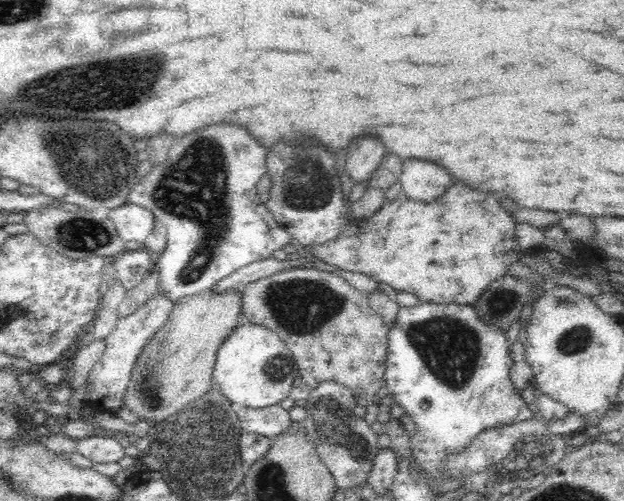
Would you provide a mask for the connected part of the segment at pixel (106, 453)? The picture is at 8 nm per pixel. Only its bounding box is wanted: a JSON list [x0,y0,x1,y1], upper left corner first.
[76,434,126,464]

